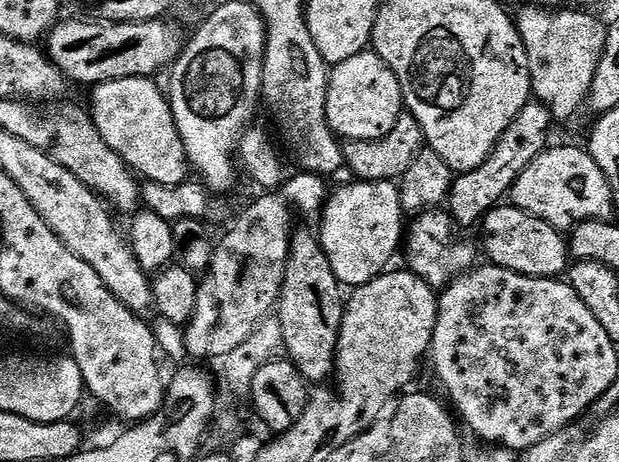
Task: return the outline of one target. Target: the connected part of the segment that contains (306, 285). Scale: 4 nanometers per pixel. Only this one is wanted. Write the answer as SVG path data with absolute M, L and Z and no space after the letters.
M298 227L289 237L289 257L287 270L281 287L281 299L275 305L275 317L283 330L288 359L303 374L303 378L310 385L321 386L325 379L332 377L335 372L335 357L337 354L337 339L341 333L341 323L345 317L346 301L341 300L343 285L335 278L335 270L331 270L331 262L327 262L327 254L323 250L316 231Z

